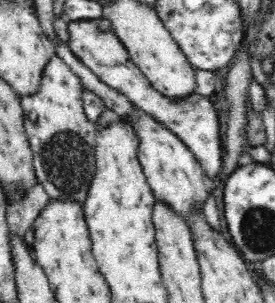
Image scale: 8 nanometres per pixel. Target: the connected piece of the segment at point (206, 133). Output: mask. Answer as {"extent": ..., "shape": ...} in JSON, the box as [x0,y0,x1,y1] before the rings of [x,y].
{"extent":[68,18,222,180],"shape":[[[107,18],[85,21],[69,21],[68,45],[71,52],[87,66],[97,78],[105,85],[117,90],[127,97],[139,110],[153,116],[159,124],[171,130],[199,160],[205,174],[212,180],[220,173],[222,167],[221,138],[219,116],[208,97],[197,92],[183,97],[183,99],[170,99],[159,93],[137,68],[123,43],[111,28]]]}

